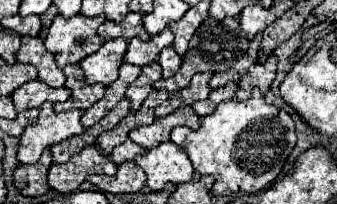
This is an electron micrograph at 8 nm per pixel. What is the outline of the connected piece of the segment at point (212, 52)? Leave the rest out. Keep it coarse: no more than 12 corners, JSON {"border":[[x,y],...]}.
{"border":[[207,18],[181,70],[161,78],[167,92],[197,72],[223,72],[249,48],[237,18]]}

